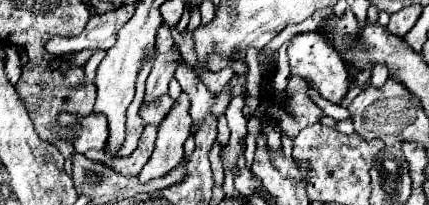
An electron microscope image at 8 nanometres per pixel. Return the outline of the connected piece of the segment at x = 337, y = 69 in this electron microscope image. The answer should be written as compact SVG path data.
M305 32L297 34L289 40L289 64L291 64L291 76L301 76L305 82L311 84L325 100L339 102L347 90L349 90L349 74L345 70L345 64L341 62L339 54L329 46L329 40L321 32Z

